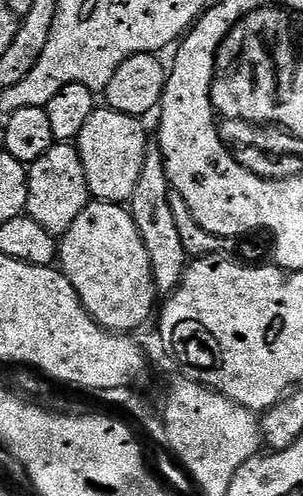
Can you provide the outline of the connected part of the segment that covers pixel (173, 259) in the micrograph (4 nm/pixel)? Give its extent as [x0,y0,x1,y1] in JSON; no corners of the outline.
[129,144,189,296]

